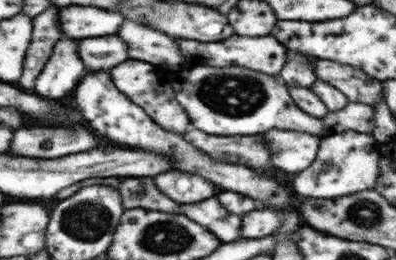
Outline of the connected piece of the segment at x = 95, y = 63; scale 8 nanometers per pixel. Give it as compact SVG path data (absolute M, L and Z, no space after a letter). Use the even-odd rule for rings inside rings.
M101 36L79 40L83 46L83 62L93 70L107 70L127 60L127 44L119 36Z

